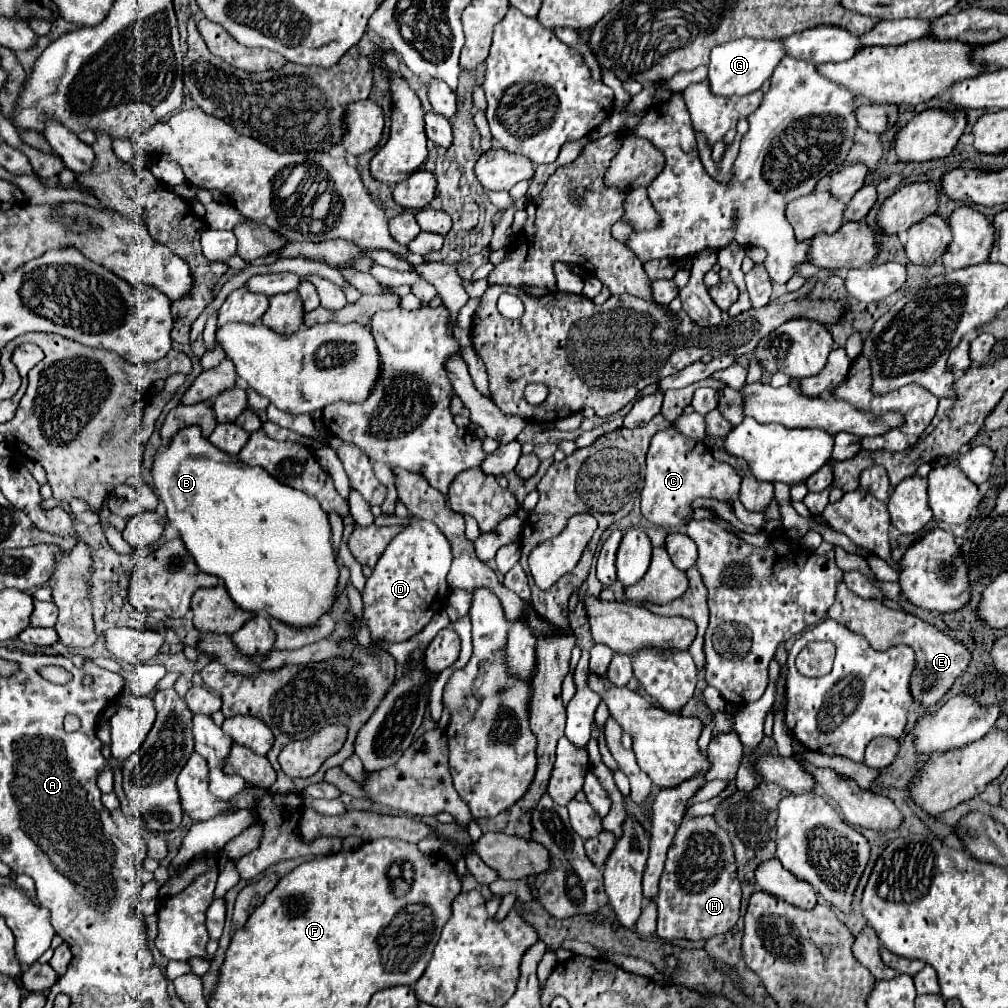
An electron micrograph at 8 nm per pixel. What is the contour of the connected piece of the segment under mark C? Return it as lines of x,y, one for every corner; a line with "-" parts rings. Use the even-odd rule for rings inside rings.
670,426
654,434
646,454
646,476
644,488
640,492
642,514
656,526
684,532
692,514
690,504
694,498
718,498
728,502
738,498
740,482
742,478
738,472
726,462
716,462
702,440
686,438
682,432

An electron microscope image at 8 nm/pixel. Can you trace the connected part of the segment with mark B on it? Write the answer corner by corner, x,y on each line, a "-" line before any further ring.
188,426
188,428
180,430
172,438
172,442
154,458
152,478
154,478
156,494
160,496
160,500
166,506
166,514
168,514
170,524
180,530
180,536
182,536
188,552
194,556
196,564
200,566
200,570
204,570
206,574
214,574
214,576
222,578
228,594
232,596
232,600
240,608
244,608
248,612
260,612
262,610
270,618
276,618
276,620
280,620
284,624
290,624
292,628
312,628
312,626
318,624
320,616
332,612
332,606
334,606
334,602
338,598
338,562
336,562
336,552
334,552
334,546
332,546
332,530
330,530
328,514
320,508
320,504
314,498
310,498
308,494
304,494
304,492
300,492
296,488
280,484
276,478
272,478
260,466
246,466
236,456
224,454
214,444
210,444
208,440
202,438
198,426

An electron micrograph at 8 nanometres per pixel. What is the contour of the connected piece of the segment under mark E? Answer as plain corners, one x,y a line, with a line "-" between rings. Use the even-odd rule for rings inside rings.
844,582
838,584
836,604
828,610
828,618
834,618
836,622
844,624
848,630
868,638
868,642
874,650
888,650
888,648
900,646
900,644
910,646
916,654
916,674
912,674
912,678
910,678
910,692
912,692
912,698
924,708
940,702
946,696
946,692
952,688
954,680
966,672
966,668
970,666
970,660
972,660
972,654
966,650
964,644
950,638
936,626
930,626
912,614
894,612
880,602
854,596
844,586

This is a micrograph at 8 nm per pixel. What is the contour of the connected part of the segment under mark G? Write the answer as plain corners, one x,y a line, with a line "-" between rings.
740,38
732,40
728,44
716,46
710,54
710,72
708,80
712,86
712,92
718,96
744,96
754,90
758,90
774,72
774,68
780,64
780,60
786,56
784,40
758,40
758,38

